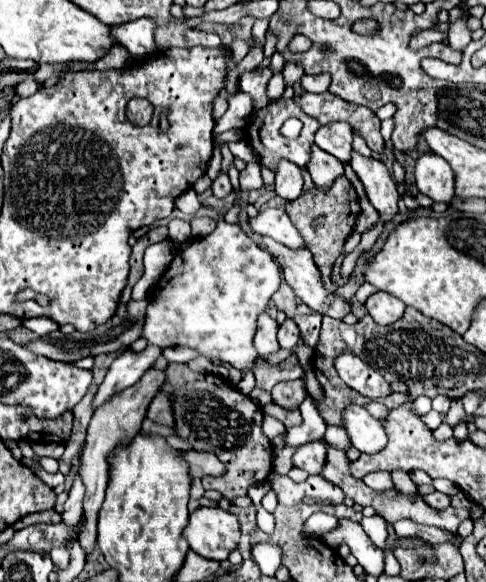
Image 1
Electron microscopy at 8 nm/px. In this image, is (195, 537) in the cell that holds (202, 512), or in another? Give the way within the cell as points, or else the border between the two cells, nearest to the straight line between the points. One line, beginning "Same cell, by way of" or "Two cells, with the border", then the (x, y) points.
Same cell, by way of (199, 525)

